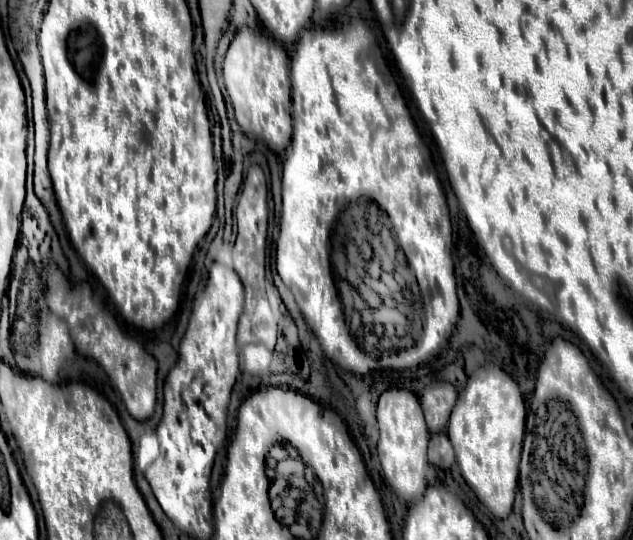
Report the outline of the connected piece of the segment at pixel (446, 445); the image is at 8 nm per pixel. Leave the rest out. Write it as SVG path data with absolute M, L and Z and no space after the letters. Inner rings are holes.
M434 433L430 437L428 463L442 469L442 471L452 469L452 465L454 465L454 449L450 445L450 439L444 433Z

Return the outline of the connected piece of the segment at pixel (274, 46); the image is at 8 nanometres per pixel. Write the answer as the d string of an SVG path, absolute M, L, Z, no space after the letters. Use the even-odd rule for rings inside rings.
M240 29L224 57L224 85L230 95L236 121L244 135L262 139L270 151L280 155L290 145L290 67L280 43L258 29Z

